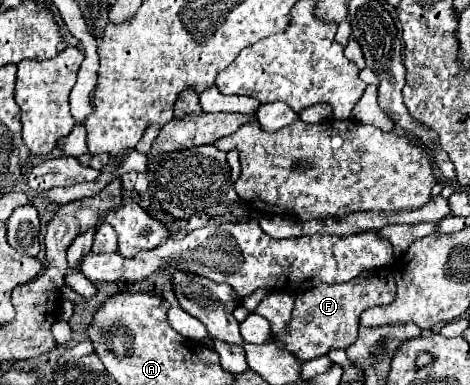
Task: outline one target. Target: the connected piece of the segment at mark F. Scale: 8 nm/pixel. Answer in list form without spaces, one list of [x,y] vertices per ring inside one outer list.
[[[388,270],[388,280],[384,276],[358,276],[342,284],[318,284],[296,296],[296,306],[292,310],[292,320],[284,342],[300,360],[310,360],[324,356],[330,348],[348,348],[358,338],[360,314],[376,304],[390,304],[396,296],[394,276]]]

